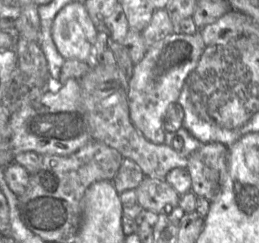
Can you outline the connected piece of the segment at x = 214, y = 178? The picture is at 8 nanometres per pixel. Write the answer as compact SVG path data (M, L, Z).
M220 142L201 144L189 157L187 170L191 177L191 192L210 202L219 193L227 173L228 147Z

